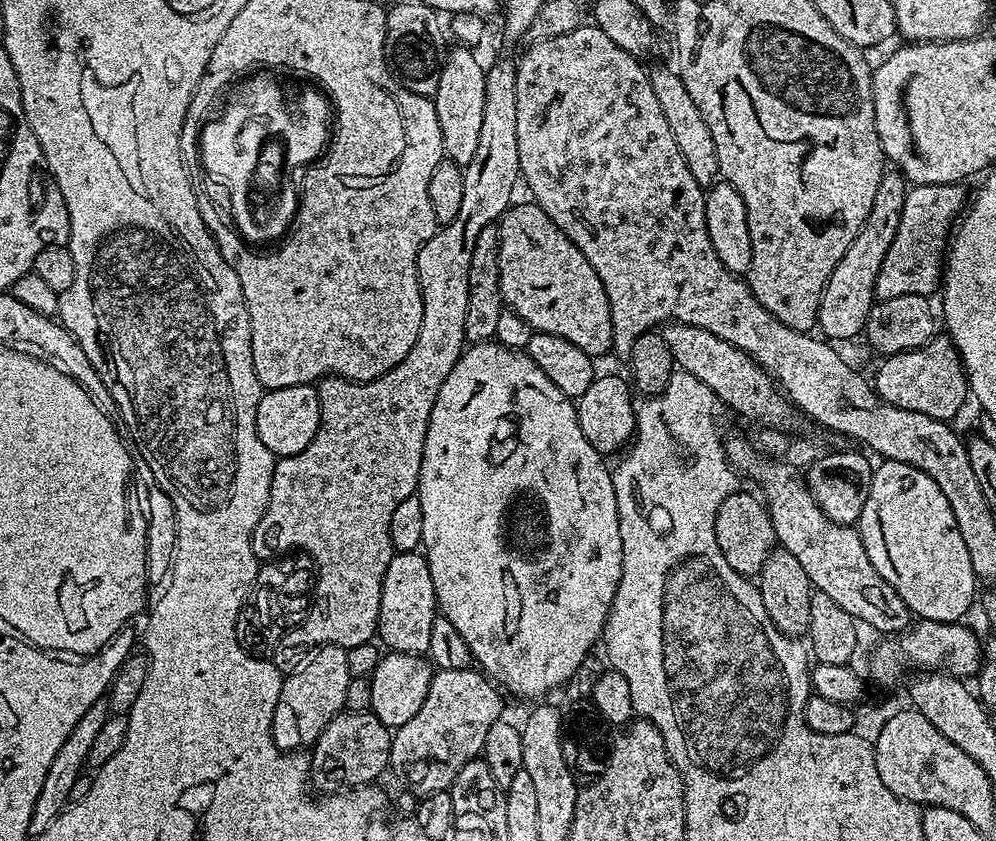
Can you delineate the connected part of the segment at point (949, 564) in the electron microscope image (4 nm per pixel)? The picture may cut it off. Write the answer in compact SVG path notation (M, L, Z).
M884 460L880 465L877 463L866 506L862 506L858 531L866 546L866 554L870 554L870 562L874 562L874 570L878 570L878 574L882 574L882 578L886 578L890 586L894 586L902 602L906 602L909 612L920 620L956 622L964 618L976 596L978 581L974 566L970 566L970 554L966 550L966 542L962 542L962 530L958 530L954 510L950 510L946 494L938 490L938 482L934 482L930 474L906 462Z

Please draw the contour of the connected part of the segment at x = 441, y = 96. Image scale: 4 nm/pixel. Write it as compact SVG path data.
M452 46L449 52L447 49L440 65L438 90L434 97L438 126L442 126L444 155L461 166L474 158L482 130L482 110L486 107L486 68L483 63L480 65L476 55L473 49L463 46Z

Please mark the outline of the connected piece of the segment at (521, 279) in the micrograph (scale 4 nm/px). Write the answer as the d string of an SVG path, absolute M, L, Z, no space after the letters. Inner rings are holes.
M534 202L513 203L500 217L498 274L505 305L526 318L533 332L558 334L574 342L587 356L599 358L612 348L612 311L606 290L594 274L594 266L582 258L582 250L550 222Z

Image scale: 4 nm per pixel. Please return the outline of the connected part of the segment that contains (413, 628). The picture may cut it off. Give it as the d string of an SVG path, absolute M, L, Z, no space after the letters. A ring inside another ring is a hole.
M419 551L396 552L390 566L386 566L386 578L382 578L382 598L376 623L379 643L390 652L424 656L430 646L430 629L434 626L434 618L437 614L434 578L430 578L427 556Z

